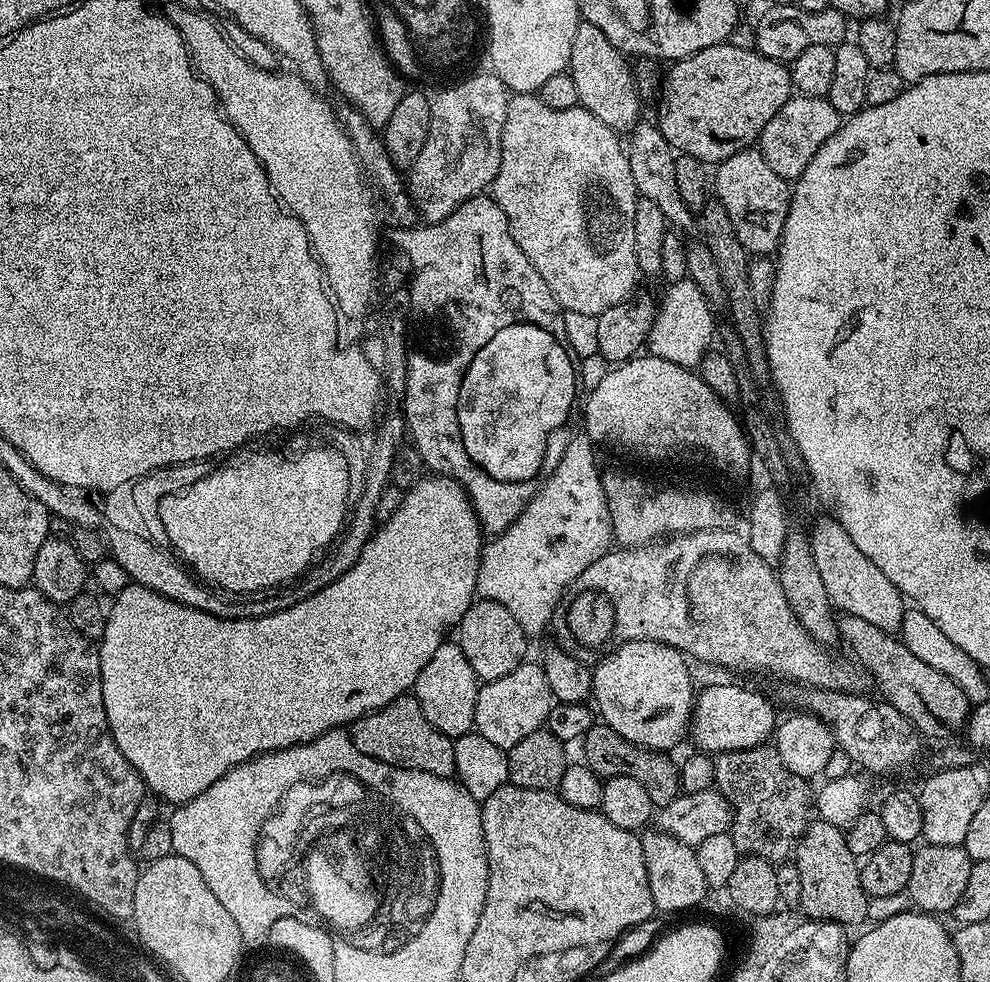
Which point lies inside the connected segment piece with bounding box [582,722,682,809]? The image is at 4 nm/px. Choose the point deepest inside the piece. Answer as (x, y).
(605, 751)

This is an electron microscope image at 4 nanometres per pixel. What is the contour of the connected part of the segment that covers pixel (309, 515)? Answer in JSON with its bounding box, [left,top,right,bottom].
[160,452,346,588]

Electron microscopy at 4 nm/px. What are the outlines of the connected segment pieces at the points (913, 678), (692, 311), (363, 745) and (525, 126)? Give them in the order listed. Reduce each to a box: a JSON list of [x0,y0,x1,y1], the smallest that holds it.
[[838,614,970,737],[647,278,714,369],[350,695,456,778],[490,94,638,318]]

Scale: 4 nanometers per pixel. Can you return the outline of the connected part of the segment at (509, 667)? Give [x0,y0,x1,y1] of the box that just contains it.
[458,599,530,682]

